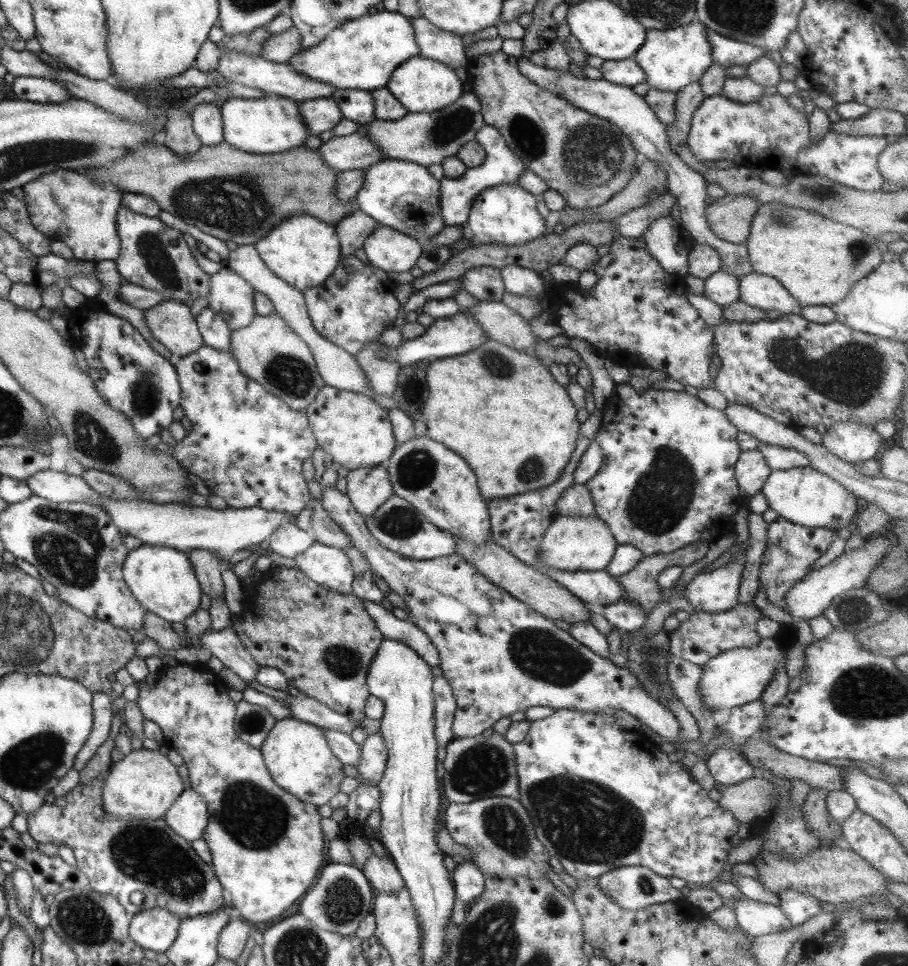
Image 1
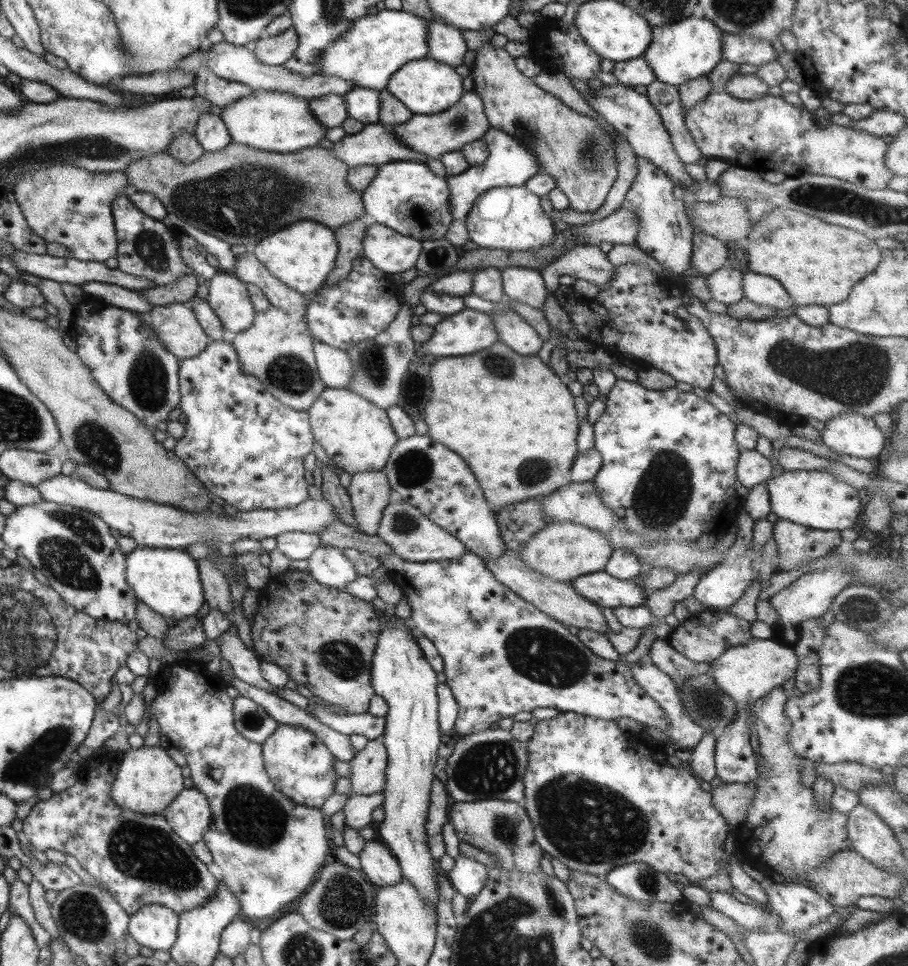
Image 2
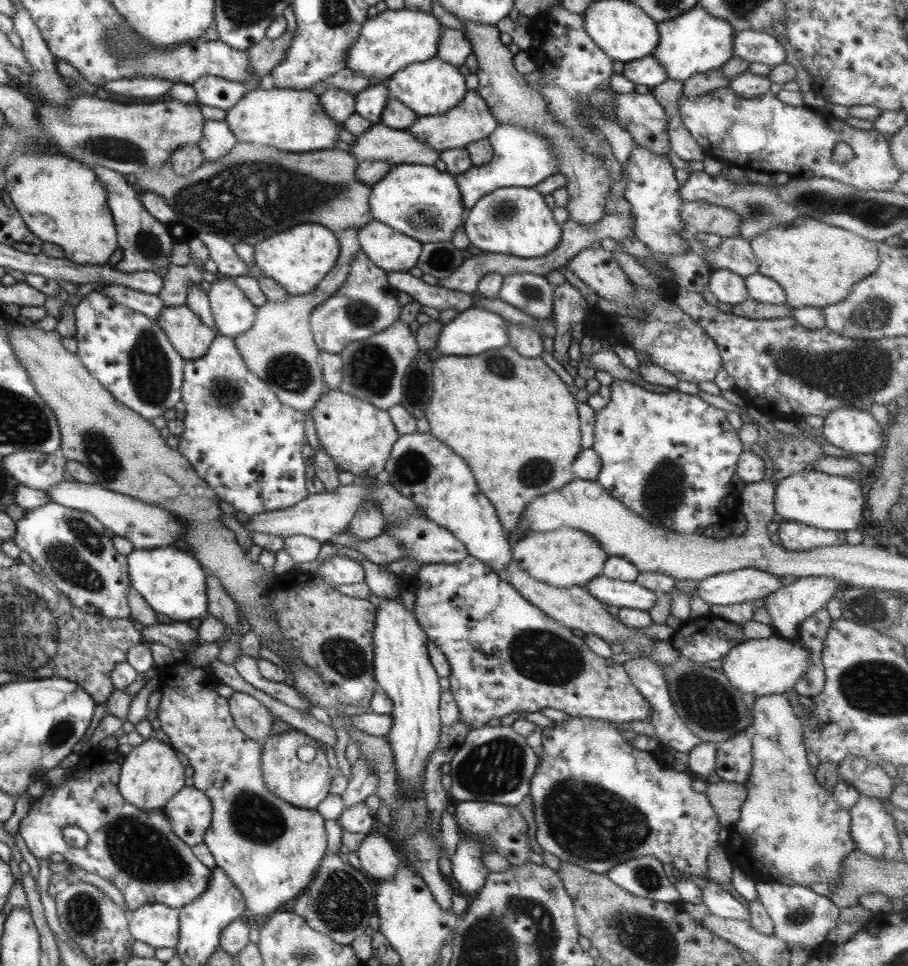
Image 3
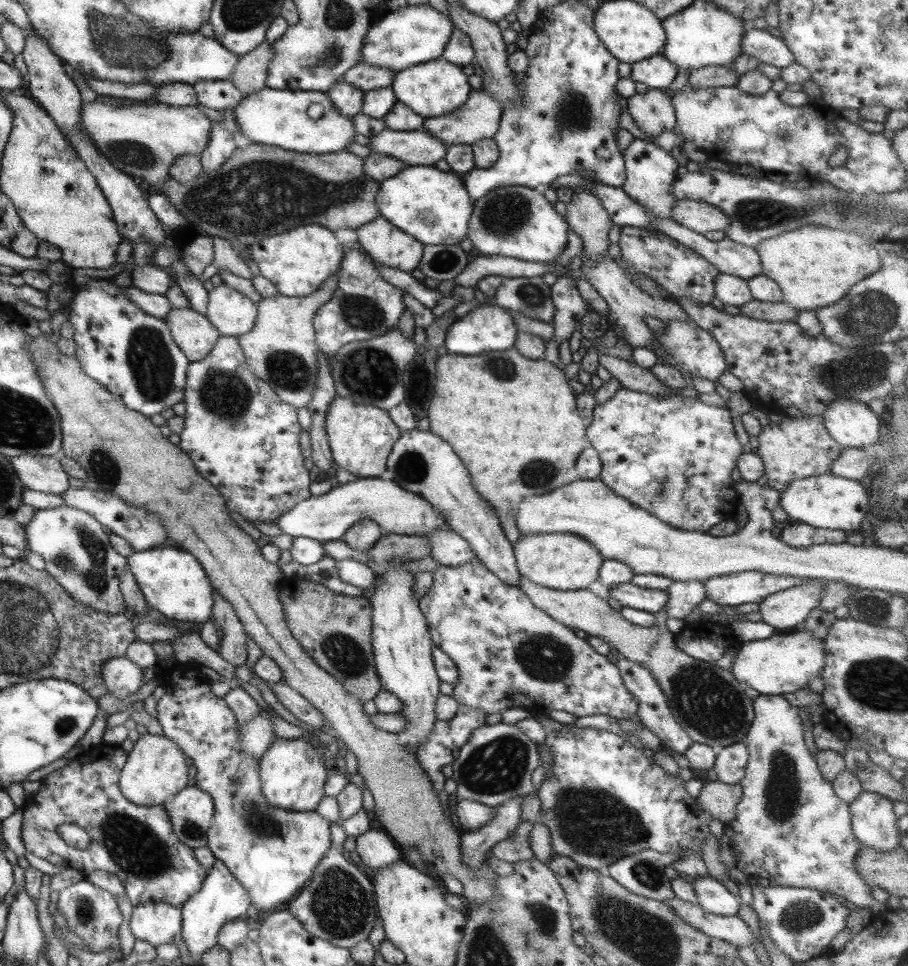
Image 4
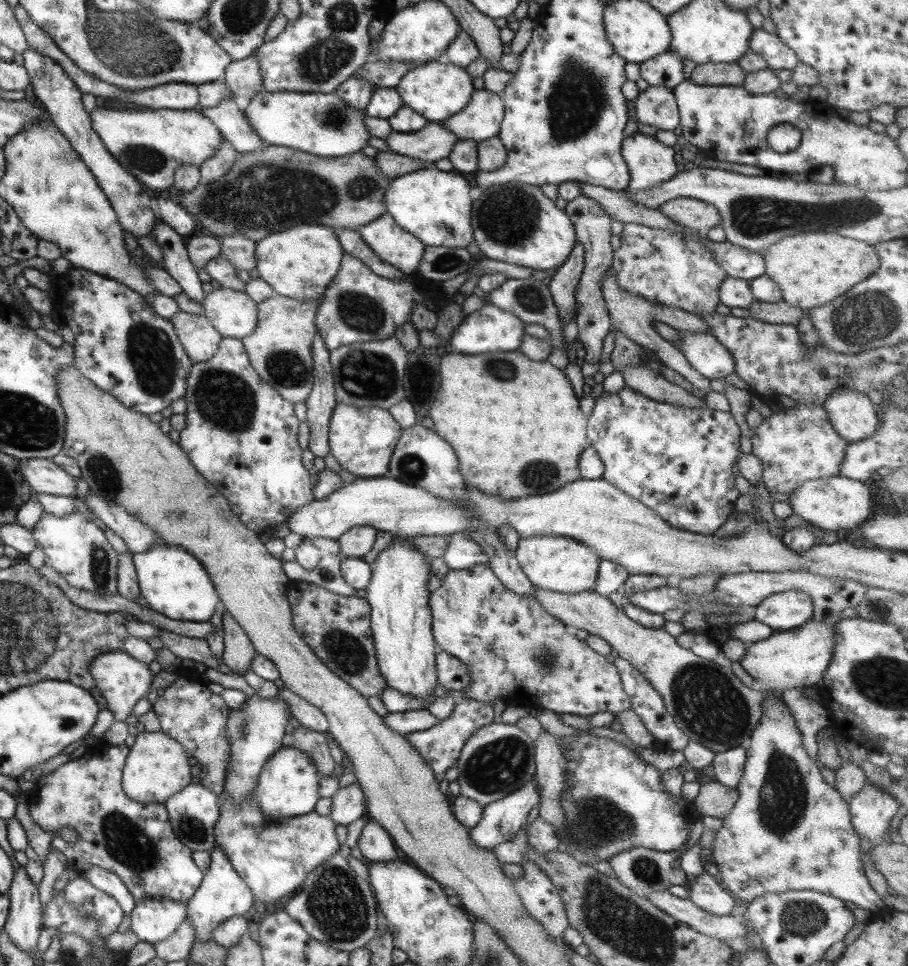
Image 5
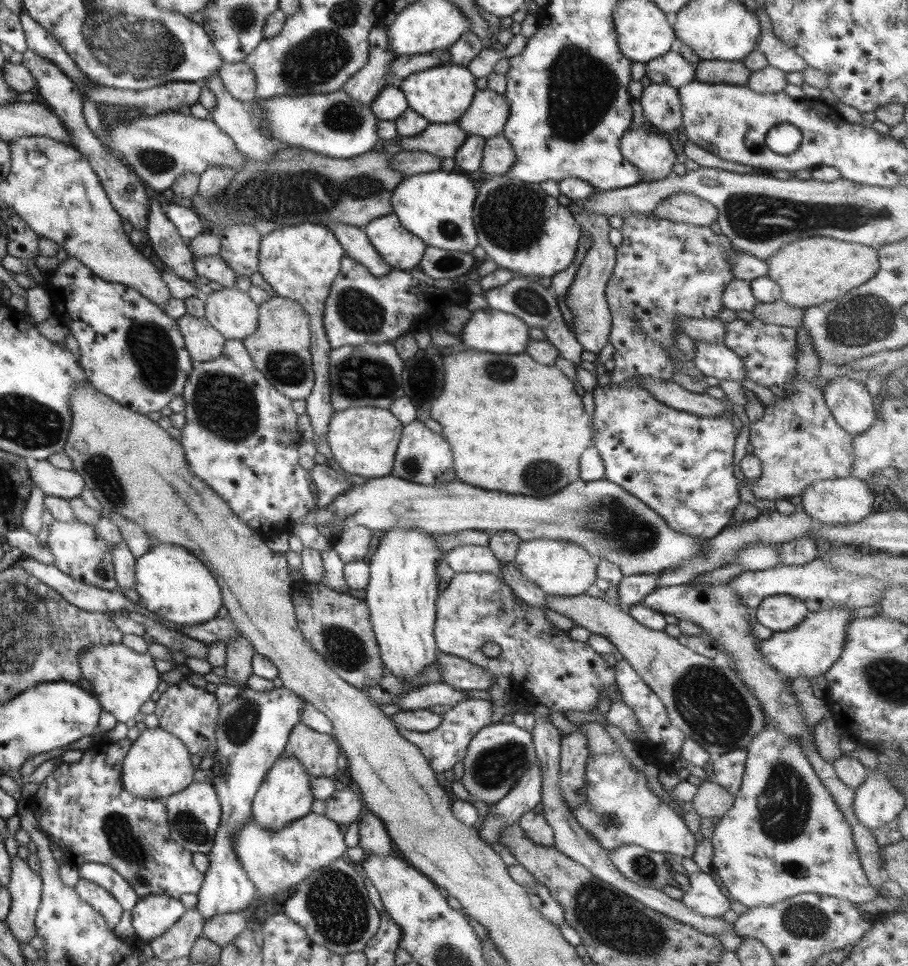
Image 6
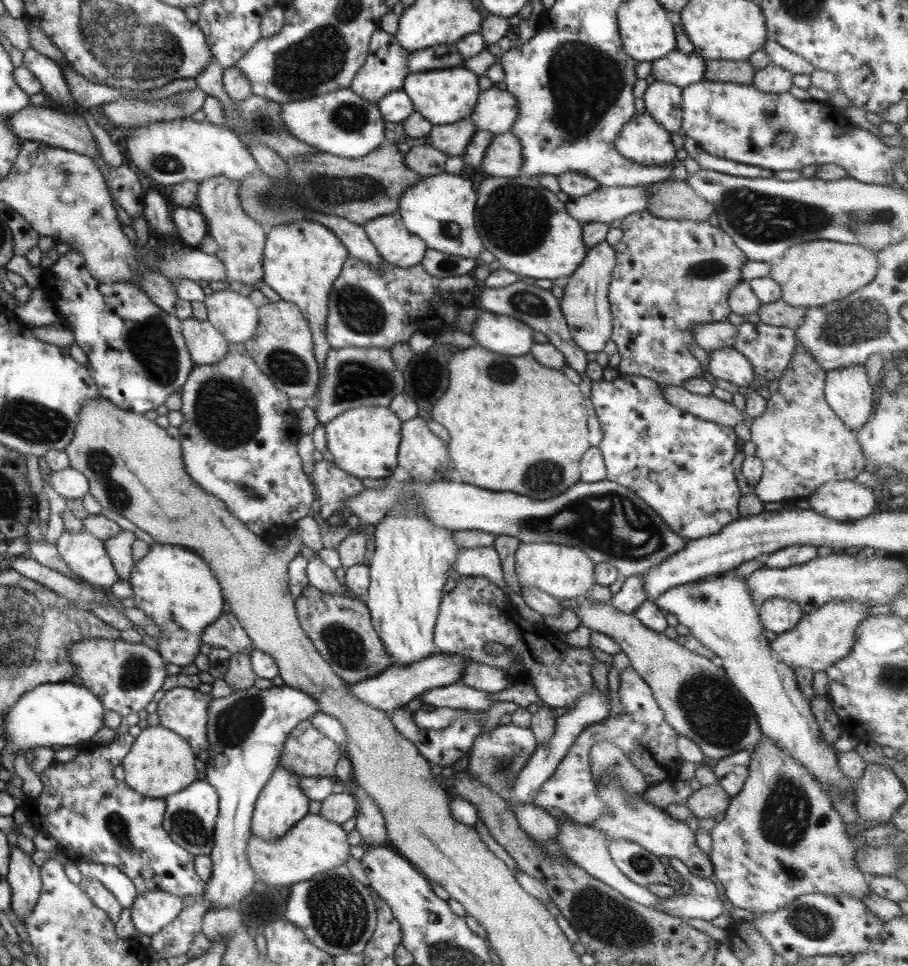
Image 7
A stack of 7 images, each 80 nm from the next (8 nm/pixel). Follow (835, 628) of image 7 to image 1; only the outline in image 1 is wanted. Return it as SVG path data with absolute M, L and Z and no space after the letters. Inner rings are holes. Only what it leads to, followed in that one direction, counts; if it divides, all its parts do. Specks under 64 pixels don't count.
M762 638L753 648L732 648L712 656L700 666L701 674L696 684L700 700L712 712L719 712L759 699L773 671L784 665L785 651L772 638Z

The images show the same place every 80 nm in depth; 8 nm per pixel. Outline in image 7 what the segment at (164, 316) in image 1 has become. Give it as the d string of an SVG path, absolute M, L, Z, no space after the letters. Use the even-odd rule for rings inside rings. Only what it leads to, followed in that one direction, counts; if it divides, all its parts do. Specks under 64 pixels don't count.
M187 318L180 324L181 335L194 365L213 364L223 358L227 340L208 321Z

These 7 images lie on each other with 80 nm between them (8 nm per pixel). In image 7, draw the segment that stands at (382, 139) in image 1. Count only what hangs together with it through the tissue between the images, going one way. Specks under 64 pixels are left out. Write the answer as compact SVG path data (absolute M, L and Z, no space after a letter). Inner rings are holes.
M491 86L479 91L476 103L467 117L476 131L486 130L494 137L510 129L517 116L517 109L514 96L506 90Z

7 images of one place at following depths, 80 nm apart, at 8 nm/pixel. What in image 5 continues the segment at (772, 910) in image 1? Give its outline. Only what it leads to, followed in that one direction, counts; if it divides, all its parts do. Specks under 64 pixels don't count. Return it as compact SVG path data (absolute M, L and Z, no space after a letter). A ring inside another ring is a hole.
M707 873L691 878L688 887L689 900L712 915L729 915L736 905L735 897L727 892L719 881Z

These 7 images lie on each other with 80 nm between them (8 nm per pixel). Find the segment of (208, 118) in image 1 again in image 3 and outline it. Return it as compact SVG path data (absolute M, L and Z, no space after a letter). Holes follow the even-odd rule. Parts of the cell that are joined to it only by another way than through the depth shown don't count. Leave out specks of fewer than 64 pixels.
M205 119L202 122L201 138L197 146L201 149L204 161L220 159L237 143L225 120Z

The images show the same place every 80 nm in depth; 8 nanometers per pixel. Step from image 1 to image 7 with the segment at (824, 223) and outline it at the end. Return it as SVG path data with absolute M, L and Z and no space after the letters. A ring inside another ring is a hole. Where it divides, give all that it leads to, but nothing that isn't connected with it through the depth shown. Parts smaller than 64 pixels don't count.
M811 240L807 244L791 246L784 252L783 258L777 264L770 263L768 278L773 280L781 290L781 299L785 305L795 308L819 307L835 300L849 296L851 292L864 288L873 280L877 273L877 260L873 251L856 244L837 244L829 240Z

